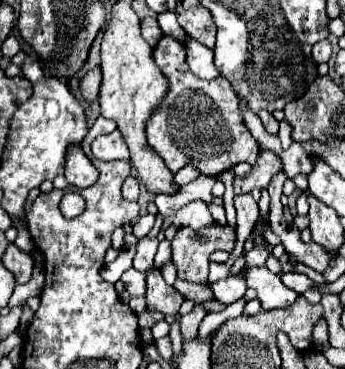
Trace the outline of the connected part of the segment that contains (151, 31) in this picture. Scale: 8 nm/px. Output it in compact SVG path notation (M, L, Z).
M145 17L145 19L141 21L141 35L151 47L157 45L162 38L163 33L161 29L159 29L155 17Z

